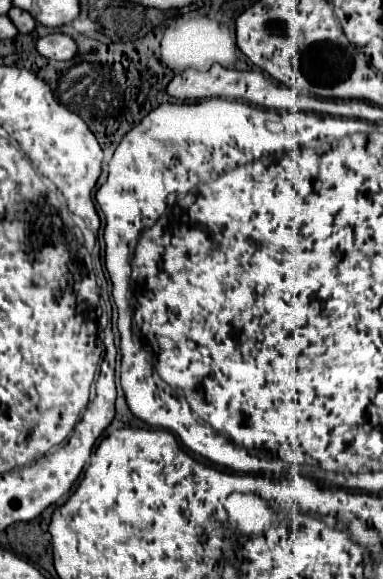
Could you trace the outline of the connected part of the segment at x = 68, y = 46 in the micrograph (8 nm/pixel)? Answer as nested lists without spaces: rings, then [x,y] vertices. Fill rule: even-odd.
[[[51,33],[51,35],[47,35],[47,37],[37,39],[35,49],[37,49],[37,53],[39,53],[41,57],[55,59],[55,61],[73,59],[75,53],[77,53],[75,41],[73,41],[69,35],[65,35],[65,33]]]

